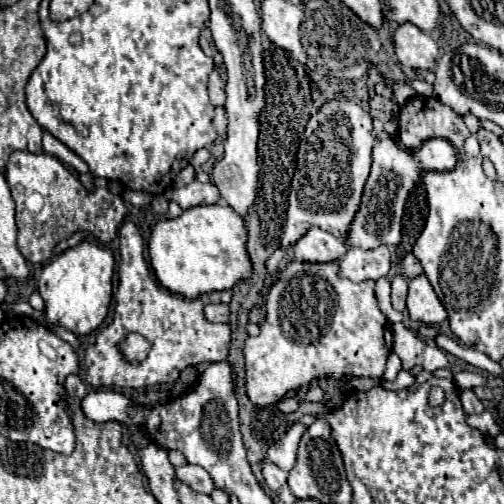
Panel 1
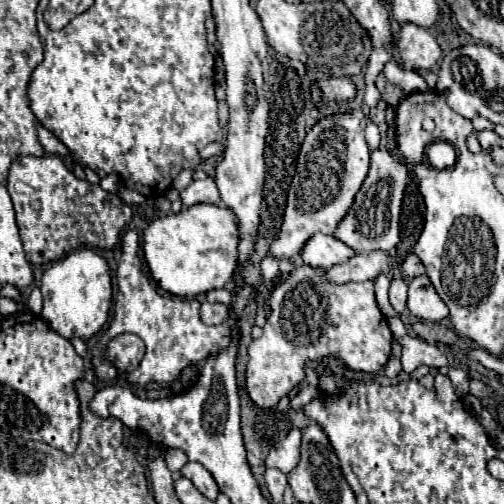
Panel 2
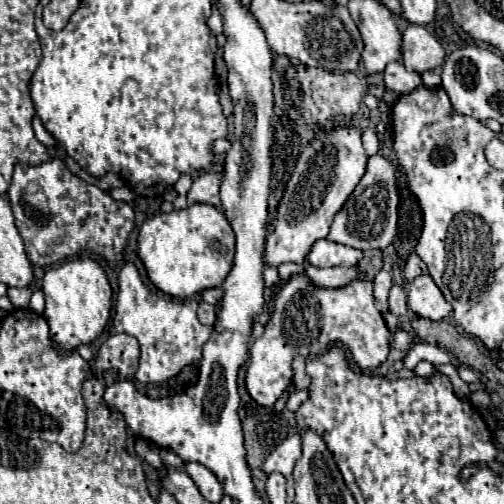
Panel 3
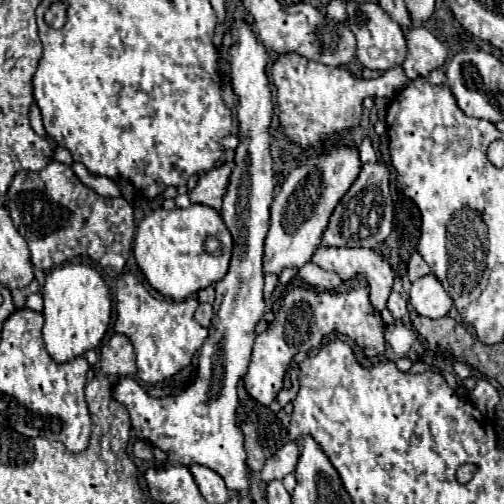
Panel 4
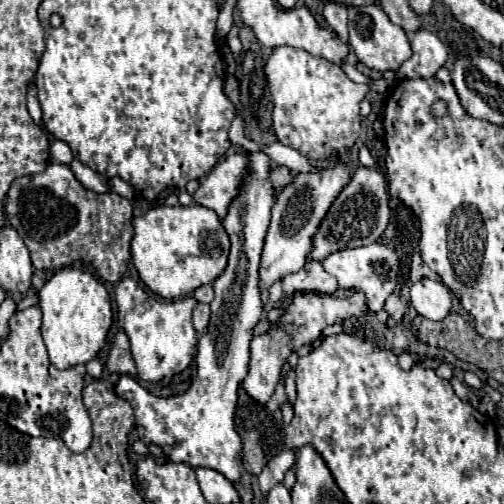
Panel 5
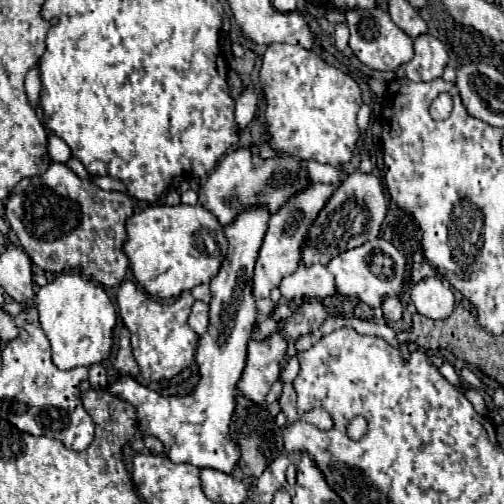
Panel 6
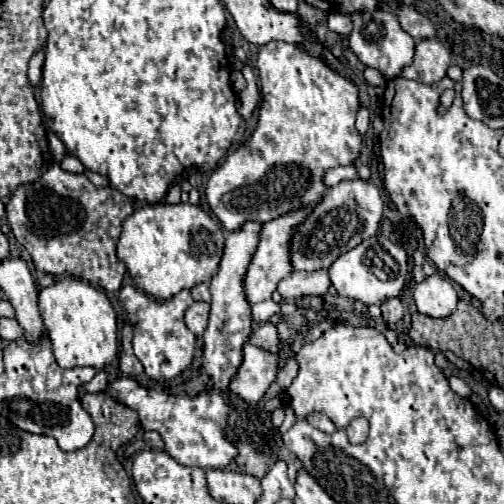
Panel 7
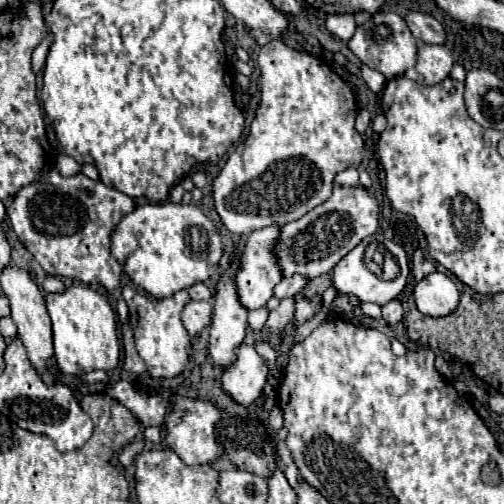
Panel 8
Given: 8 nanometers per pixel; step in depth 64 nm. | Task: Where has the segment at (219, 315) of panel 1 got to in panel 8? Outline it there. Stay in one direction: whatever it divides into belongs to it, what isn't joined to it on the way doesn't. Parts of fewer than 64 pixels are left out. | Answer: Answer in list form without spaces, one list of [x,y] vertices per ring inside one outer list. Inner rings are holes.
[[[200,300],[200,302],[188,302],[180,316],[188,334],[196,336],[210,324],[210,314],[212,314],[212,304]]]

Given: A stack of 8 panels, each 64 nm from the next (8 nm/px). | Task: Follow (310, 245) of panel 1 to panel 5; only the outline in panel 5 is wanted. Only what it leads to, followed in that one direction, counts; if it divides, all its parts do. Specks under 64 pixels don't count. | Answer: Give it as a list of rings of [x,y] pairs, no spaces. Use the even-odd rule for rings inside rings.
[[[378,242],[368,244],[368,246],[360,246],[360,248],[346,248],[346,250],[334,252],[322,262],[322,266],[324,266],[326,272],[330,272],[338,278],[338,288],[364,292],[366,306],[374,312],[384,308],[384,300],[394,292],[394,288],[398,284],[398,274],[400,274],[400,260],[398,260],[396,252],[390,246],[378,244]],[[376,262],[386,266],[386,270],[388,270],[386,278],[384,278],[384,274],[376,272]]]

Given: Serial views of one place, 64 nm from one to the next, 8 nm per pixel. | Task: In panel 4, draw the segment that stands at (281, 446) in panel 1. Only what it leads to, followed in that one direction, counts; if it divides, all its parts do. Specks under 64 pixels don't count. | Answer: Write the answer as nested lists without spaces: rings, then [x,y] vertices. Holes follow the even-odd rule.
[[[296,442],[284,444],[270,460],[266,460],[266,464],[264,464],[262,472],[260,472],[262,482],[268,484],[272,480],[282,480],[286,474],[294,472],[298,456],[300,456],[300,450],[298,450]]]

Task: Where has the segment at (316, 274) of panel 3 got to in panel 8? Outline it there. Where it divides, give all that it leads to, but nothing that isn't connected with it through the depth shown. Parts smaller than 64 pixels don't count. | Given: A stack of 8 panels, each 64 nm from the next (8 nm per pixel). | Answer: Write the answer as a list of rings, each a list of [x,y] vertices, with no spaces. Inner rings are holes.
[[[292,276],[292,278],[282,278],[276,286],[274,286],[274,296],[284,300],[284,298],[290,298],[290,296],[296,296],[300,294],[304,288],[306,288],[308,280],[302,278],[302,276]]]

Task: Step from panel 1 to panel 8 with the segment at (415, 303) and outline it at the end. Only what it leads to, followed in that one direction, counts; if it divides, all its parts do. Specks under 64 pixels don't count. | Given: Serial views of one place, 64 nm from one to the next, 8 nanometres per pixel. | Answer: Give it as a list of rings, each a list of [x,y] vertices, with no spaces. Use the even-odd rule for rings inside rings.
[[[432,272],[422,282],[416,284],[414,298],[416,298],[418,310],[422,314],[440,318],[440,316],[448,316],[456,310],[460,292],[458,292],[456,284],[452,282],[452,278],[448,278],[442,272]]]

